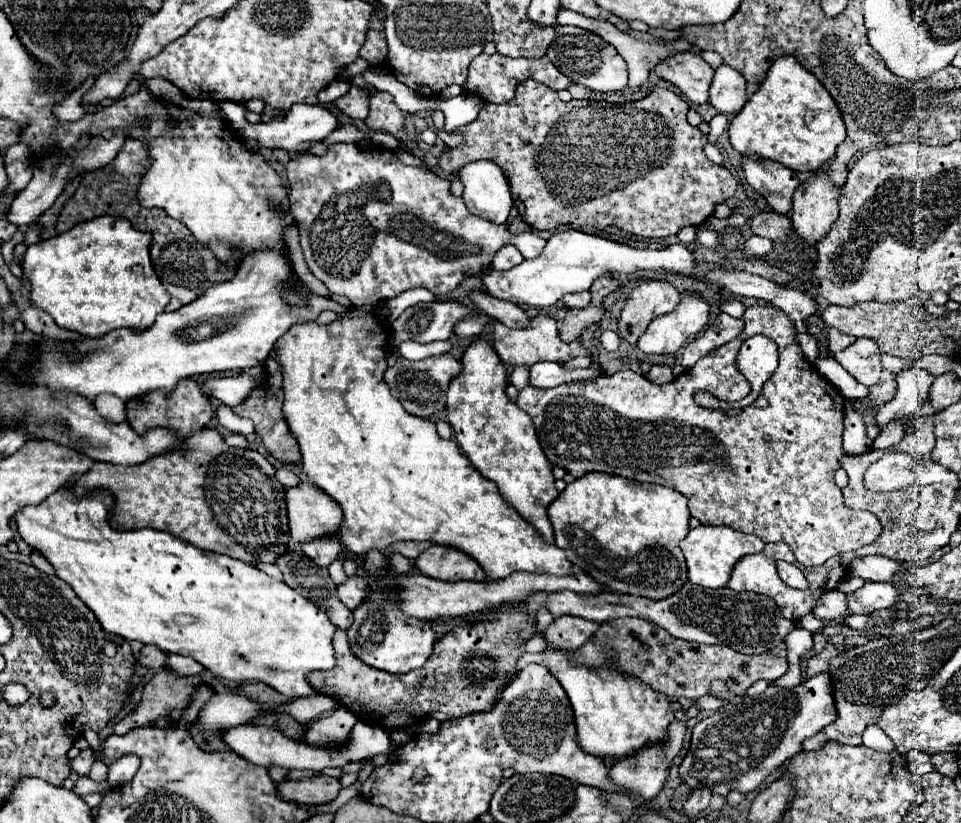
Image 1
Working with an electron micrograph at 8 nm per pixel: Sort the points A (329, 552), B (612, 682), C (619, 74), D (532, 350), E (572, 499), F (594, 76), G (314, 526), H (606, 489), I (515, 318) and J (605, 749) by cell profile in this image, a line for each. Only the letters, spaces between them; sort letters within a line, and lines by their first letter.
A
B J
C F
D
E H
G
I

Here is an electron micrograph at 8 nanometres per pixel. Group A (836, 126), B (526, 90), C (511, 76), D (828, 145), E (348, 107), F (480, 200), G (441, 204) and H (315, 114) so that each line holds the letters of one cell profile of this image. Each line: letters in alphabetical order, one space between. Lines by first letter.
A D
B
C
E
F
G
H

